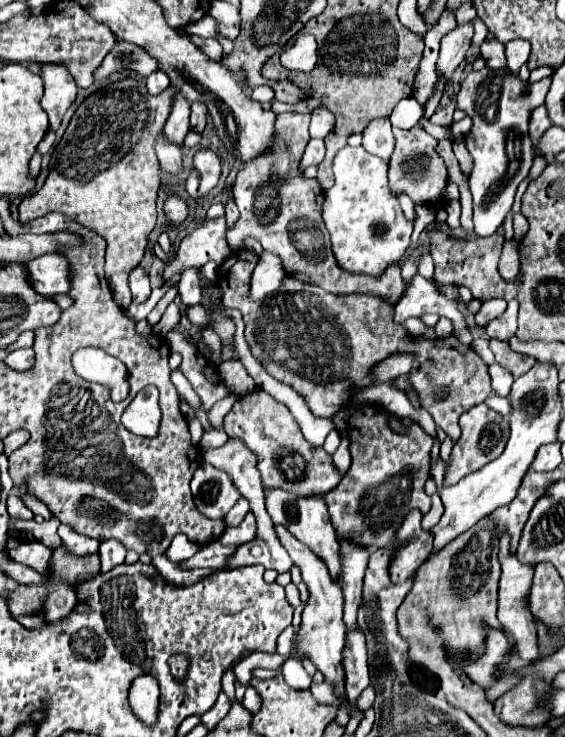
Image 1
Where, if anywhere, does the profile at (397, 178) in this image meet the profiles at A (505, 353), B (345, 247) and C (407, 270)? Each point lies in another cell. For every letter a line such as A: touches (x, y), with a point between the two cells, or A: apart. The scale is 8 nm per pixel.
A: apart
B: touches (388, 180)
C: apart

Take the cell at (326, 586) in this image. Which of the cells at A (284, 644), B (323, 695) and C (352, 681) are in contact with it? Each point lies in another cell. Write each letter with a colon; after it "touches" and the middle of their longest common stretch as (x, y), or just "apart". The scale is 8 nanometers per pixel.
A: touches (293, 641)
B: touches (334, 688)
C: touches (341, 663)

